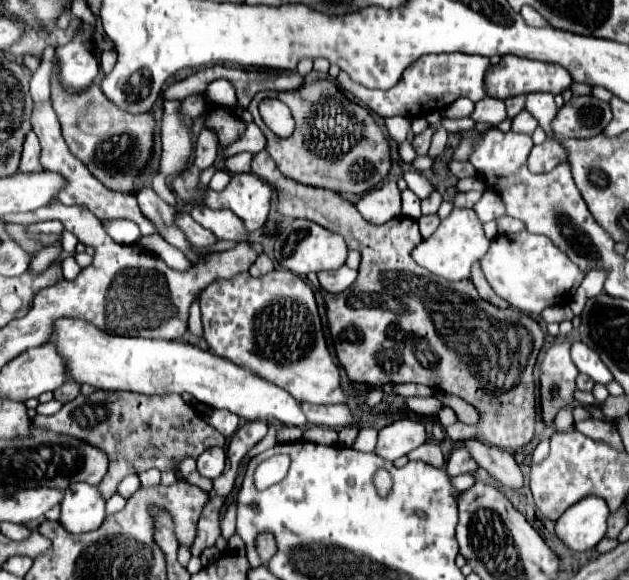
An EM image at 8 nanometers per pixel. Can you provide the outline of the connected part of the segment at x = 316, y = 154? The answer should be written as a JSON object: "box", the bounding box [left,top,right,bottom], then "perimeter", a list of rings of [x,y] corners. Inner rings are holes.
{"box":[248,79,392,195],"perimeter":[[[304,79],[304,83],[292,91],[256,93],[248,111],[254,117],[254,123],[262,129],[266,137],[266,151],[272,155],[280,173],[302,185],[324,187],[336,193],[364,195],[380,185],[392,167],[390,143],[380,123],[366,107],[352,103],[334,81]],[[266,97],[280,99],[290,107],[296,121],[296,129],[290,137],[280,139],[278,135],[270,133],[266,125],[262,125],[258,103]]]}

